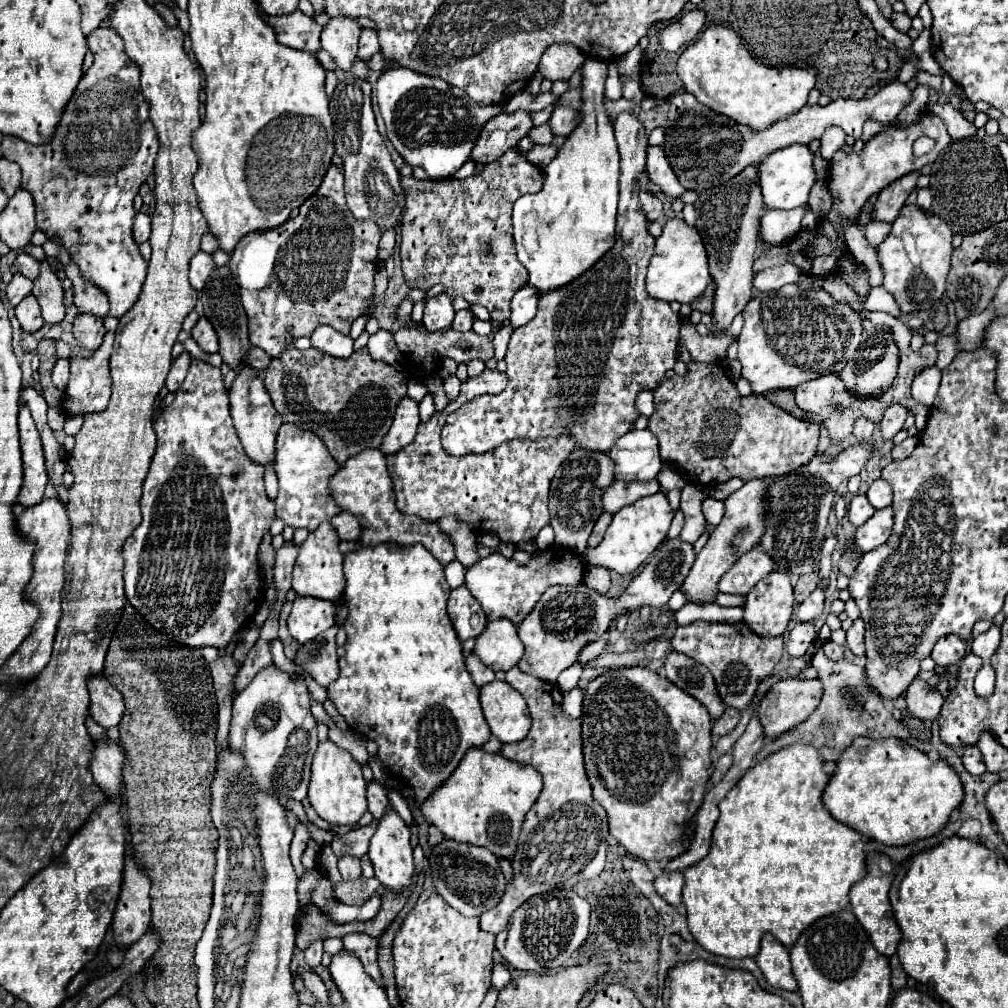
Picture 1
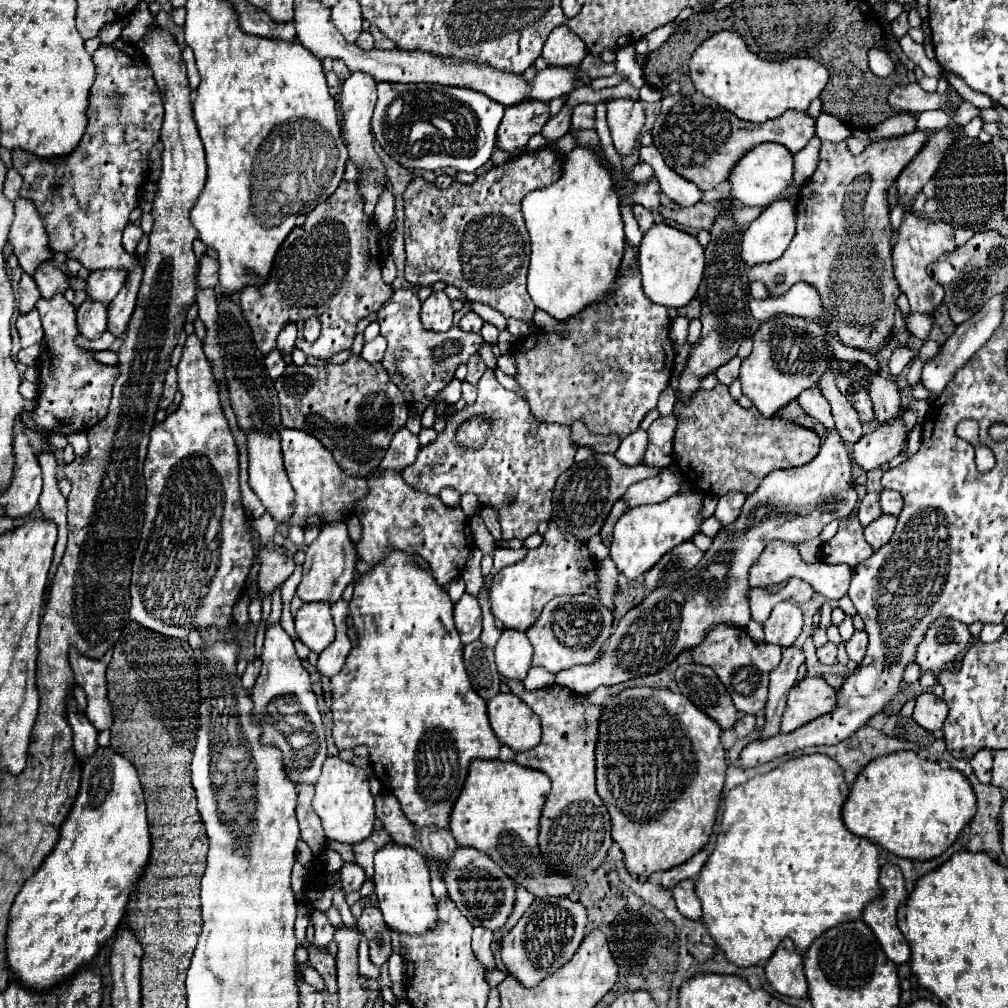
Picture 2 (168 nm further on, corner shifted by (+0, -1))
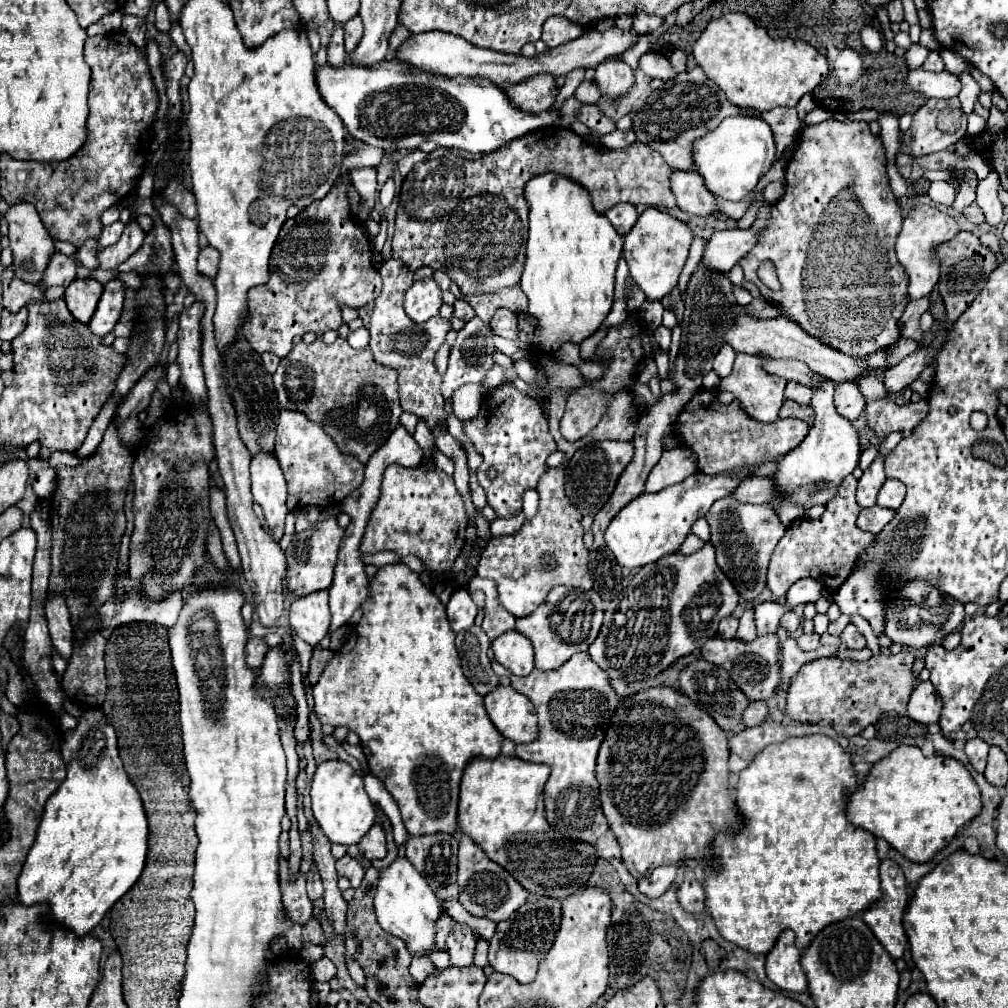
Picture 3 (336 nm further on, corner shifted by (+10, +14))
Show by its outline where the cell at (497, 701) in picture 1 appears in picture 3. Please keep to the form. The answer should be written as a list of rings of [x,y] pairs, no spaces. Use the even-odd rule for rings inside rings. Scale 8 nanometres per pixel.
[[[498,687],[484,697],[484,707],[496,729],[514,743],[530,743],[538,735],[536,711],[530,699],[512,687]]]

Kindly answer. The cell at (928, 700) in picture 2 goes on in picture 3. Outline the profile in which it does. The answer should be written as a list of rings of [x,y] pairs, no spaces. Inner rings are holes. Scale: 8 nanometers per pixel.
[[[918,681],[908,701],[908,717],[918,723],[930,725],[938,721],[940,709],[942,709],[942,701],[934,685],[930,681]]]

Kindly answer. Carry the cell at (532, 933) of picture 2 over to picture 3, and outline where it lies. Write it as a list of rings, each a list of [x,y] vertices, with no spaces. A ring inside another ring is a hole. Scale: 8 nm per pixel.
[[[530,895],[530,901],[522,905],[522,909],[514,911],[506,921],[498,923],[494,937],[490,939],[490,965],[494,971],[514,977],[520,983],[530,983],[536,977],[538,963],[542,957],[550,951],[554,937],[560,929],[562,917],[562,905],[554,897],[534,897]]]

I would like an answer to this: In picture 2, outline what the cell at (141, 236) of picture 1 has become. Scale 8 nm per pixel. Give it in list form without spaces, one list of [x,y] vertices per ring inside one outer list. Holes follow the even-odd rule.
[[[128,224],[126,228],[124,228],[124,236],[122,236],[122,246],[124,246],[124,250],[128,252],[128,254],[134,254],[136,252],[136,244],[140,242],[140,238],[142,238],[142,228],[140,226],[136,226],[136,224]]]

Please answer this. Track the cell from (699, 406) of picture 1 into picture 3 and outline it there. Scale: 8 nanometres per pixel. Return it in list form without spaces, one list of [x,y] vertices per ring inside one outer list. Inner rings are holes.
[[[702,389],[690,403],[678,413],[676,419],[676,439],[680,445],[692,449],[698,457],[698,471],[706,475],[718,473],[738,473],[738,469],[756,469],[762,461],[776,461],[778,457],[790,453],[798,447],[806,433],[808,425],[800,419],[778,419],[774,423],[762,423],[750,419],[744,413],[742,405],[732,401],[730,405],[720,405],[718,391]]]

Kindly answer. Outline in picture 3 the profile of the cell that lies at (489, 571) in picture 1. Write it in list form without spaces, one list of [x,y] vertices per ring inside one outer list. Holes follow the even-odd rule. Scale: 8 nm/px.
[[[560,467],[542,475],[536,487],[540,507],[532,521],[526,521],[518,535],[502,535],[492,539],[480,559],[478,577],[496,581],[498,601],[514,617],[532,613],[556,585],[570,585],[590,589],[592,579],[588,573],[588,555],[584,547],[584,529],[580,525],[582,513],[568,501],[564,493],[564,471]]]

